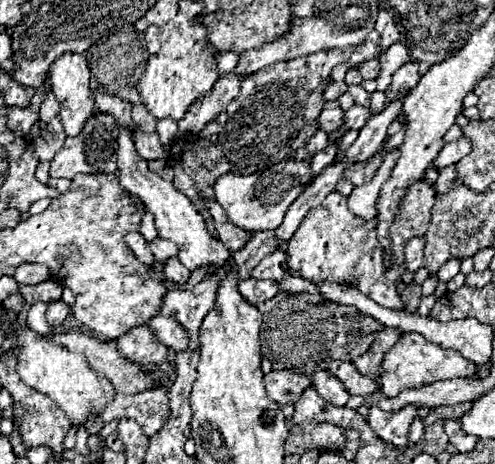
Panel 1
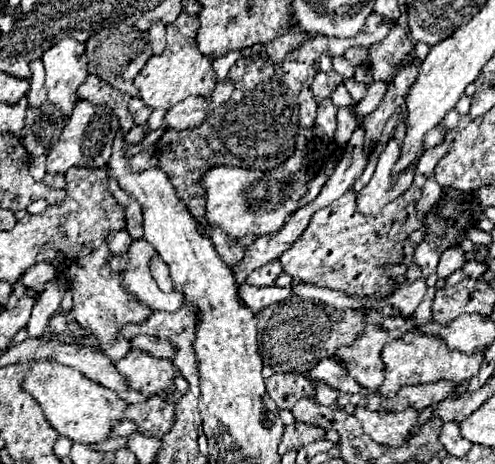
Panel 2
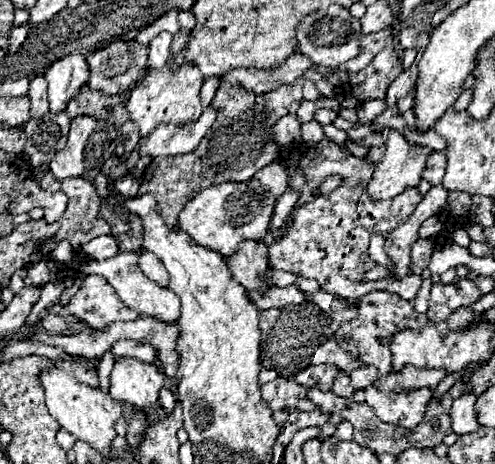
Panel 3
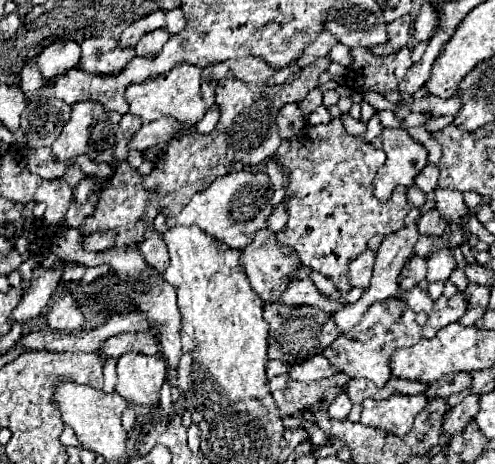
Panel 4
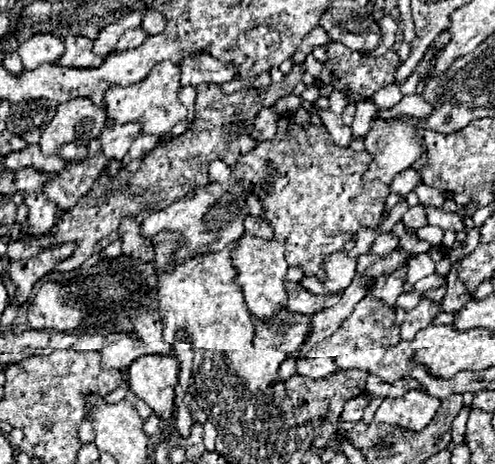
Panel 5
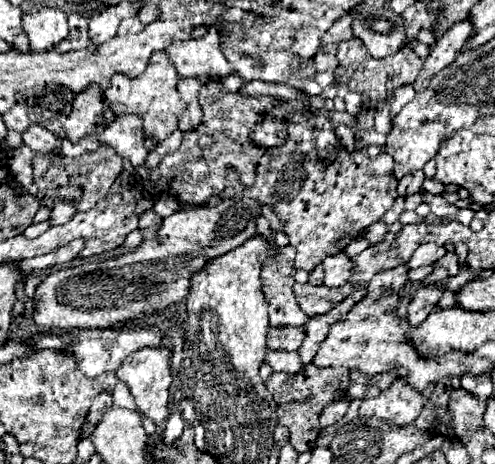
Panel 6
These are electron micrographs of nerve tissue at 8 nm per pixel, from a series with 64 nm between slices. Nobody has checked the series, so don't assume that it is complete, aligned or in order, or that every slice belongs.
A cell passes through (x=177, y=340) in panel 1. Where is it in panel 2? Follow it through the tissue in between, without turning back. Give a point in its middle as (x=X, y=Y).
(x=159, y=348)

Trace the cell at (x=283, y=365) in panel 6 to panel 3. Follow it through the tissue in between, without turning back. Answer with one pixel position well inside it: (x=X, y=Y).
(x=331, y=353)

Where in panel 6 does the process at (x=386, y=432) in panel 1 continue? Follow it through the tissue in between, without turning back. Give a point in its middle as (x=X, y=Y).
(x=401, y=405)

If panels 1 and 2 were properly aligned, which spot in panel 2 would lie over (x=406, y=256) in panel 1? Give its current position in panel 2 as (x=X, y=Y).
(x=406, y=252)

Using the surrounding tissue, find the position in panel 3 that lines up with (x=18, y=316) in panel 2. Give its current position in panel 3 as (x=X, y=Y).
(x=14, y=319)

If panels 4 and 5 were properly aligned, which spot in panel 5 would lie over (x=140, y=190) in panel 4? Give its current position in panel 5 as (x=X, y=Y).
(x=125, y=190)

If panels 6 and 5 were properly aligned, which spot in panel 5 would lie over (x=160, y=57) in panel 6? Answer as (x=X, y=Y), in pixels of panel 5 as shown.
(x=157, y=68)

